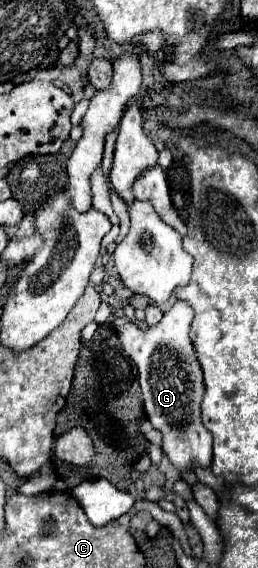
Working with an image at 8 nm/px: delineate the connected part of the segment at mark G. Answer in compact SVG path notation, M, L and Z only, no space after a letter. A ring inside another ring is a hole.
M176 300L156 326L140 328L132 322L116 328L118 338L128 356L138 366L138 380L142 388L144 410L150 424L162 434L162 450L170 462L184 472L186 468L212 466L212 434L202 424L202 398L204 378L202 366L190 340L190 324L194 312L188 302Z

